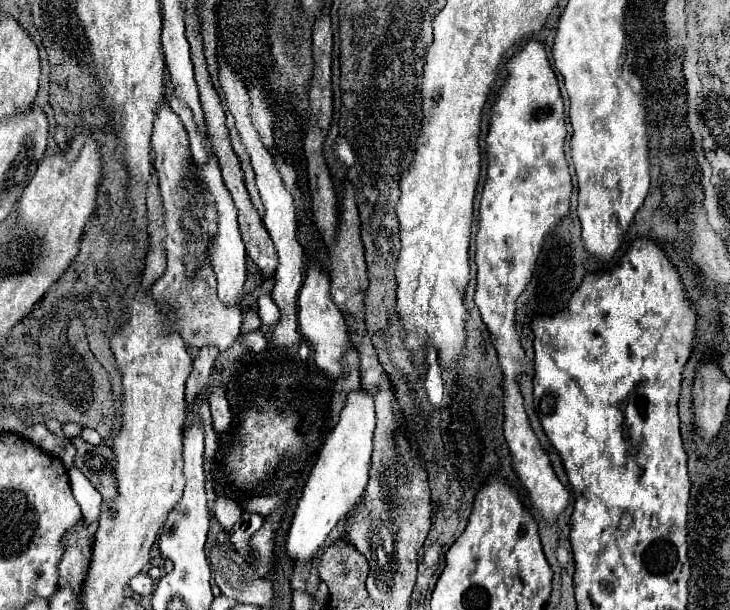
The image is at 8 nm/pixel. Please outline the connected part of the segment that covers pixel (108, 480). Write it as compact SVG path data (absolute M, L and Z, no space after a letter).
M82 436L70 438L76 446L74 464L84 472L84 476L98 488L104 500L112 500L116 496L114 484L114 454L106 444L92 446L82 440Z

